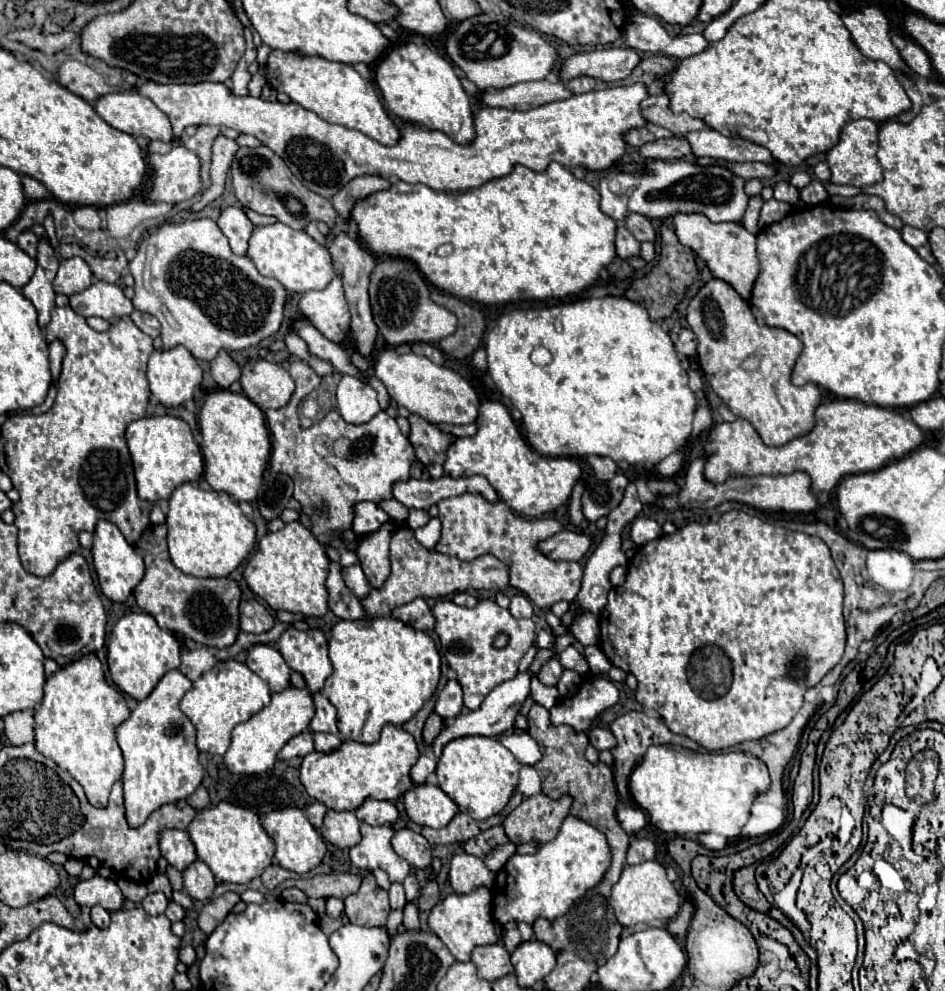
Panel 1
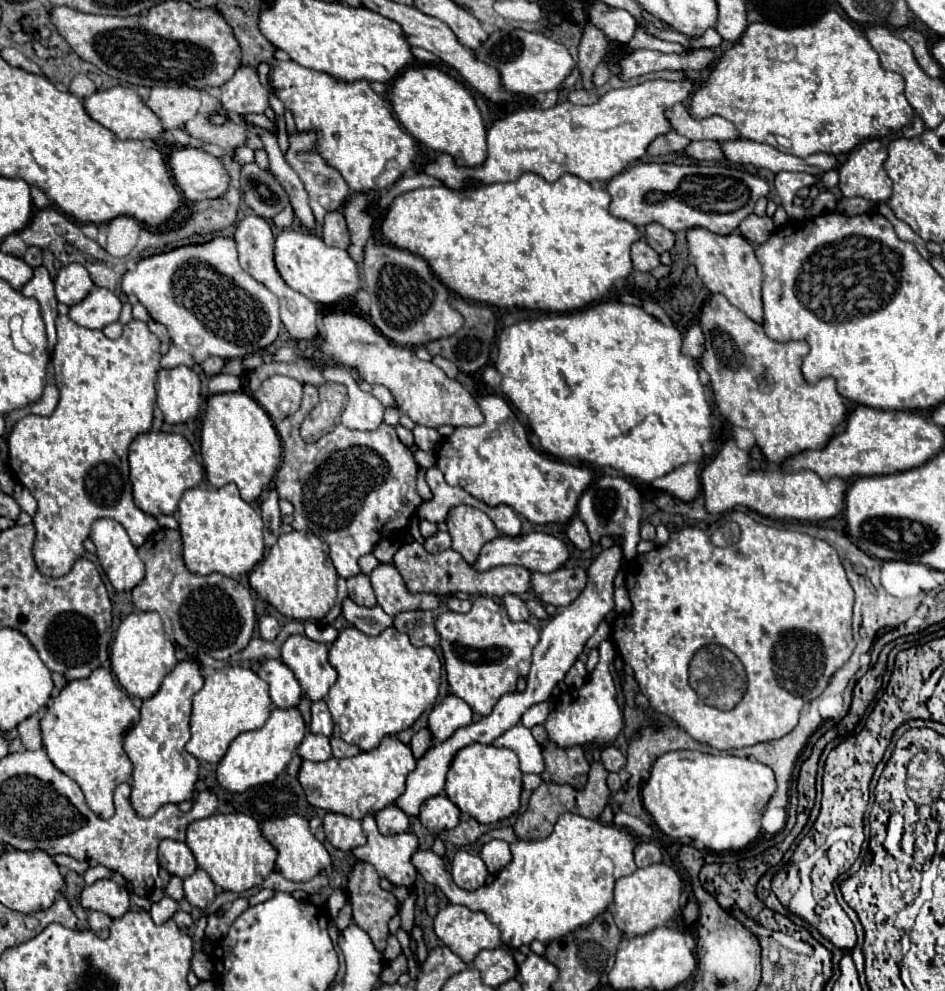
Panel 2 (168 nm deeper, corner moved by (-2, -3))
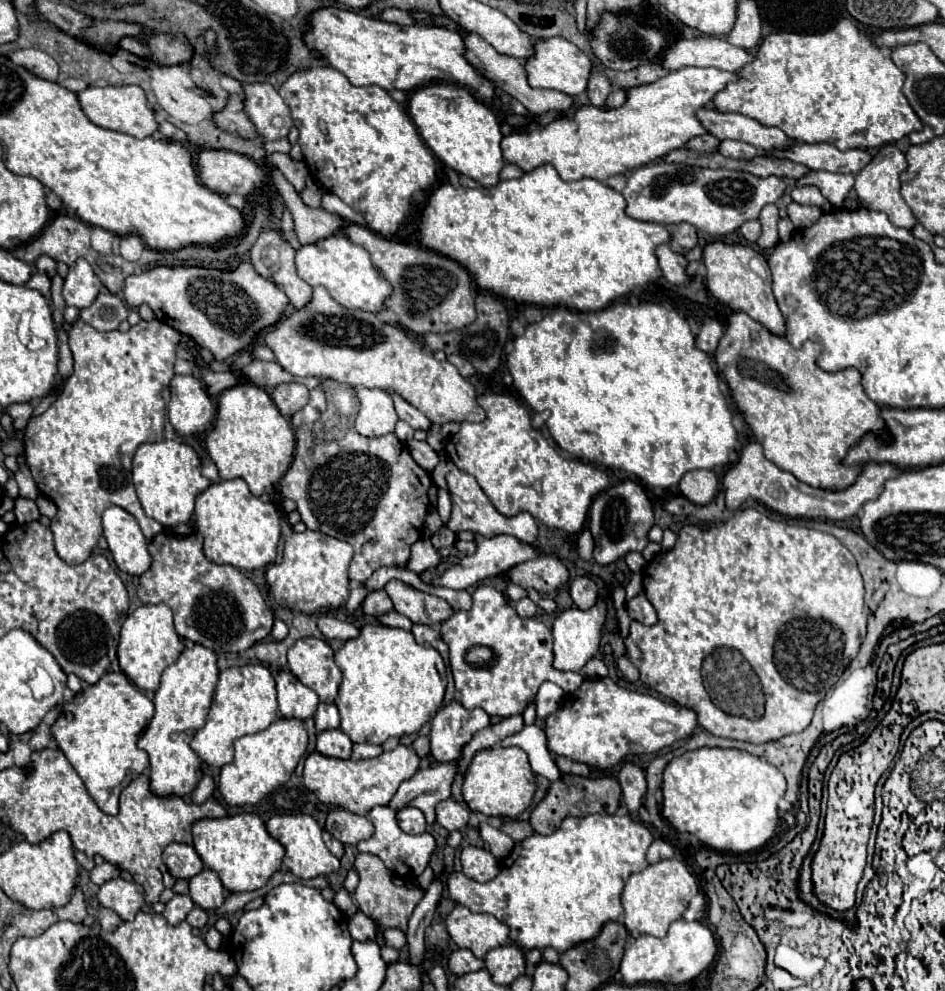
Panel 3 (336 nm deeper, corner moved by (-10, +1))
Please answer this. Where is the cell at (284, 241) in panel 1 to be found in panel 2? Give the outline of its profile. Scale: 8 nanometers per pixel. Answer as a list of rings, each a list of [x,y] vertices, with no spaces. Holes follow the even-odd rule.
[[[293,230],[281,232],[275,238],[275,264],[287,286],[323,306],[345,302],[363,290],[359,264],[347,254],[347,250],[327,246],[315,234],[301,234]]]

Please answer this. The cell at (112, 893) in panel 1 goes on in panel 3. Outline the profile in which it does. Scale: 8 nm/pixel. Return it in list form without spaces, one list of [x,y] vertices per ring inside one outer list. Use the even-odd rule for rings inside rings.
[[[113,878],[99,888],[97,900],[101,906],[117,912],[123,920],[133,920],[143,906],[143,888],[135,882]]]

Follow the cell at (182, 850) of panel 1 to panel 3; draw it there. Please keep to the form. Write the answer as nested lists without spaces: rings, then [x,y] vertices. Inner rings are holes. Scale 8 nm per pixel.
[[[171,842],[163,850],[163,862],[167,864],[173,878],[189,880],[203,870],[203,862],[195,852],[195,848],[181,842]]]

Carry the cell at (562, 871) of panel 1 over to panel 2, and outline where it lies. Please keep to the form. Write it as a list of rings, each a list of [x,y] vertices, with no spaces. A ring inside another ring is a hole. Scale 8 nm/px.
[[[565,812],[559,816],[549,838],[535,842],[513,842],[511,862],[503,866],[499,874],[495,874],[491,884],[481,886],[475,892],[455,886],[443,860],[435,852],[417,850],[411,860],[419,874],[429,884],[437,886],[451,904],[461,904],[469,910],[483,912],[487,920],[501,930],[501,940],[509,948],[519,948],[523,944],[531,944],[533,940],[547,946],[569,932],[589,926],[599,914],[609,910],[613,904],[615,882],[637,870],[633,862],[635,844],[635,836],[617,824],[607,826],[599,820]],[[601,858],[613,862],[611,874],[597,870],[597,862]]]

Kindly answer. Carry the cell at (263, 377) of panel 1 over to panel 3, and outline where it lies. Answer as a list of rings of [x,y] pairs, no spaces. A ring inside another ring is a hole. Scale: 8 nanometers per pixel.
[[[287,382],[287,384],[279,384],[271,392],[271,398],[273,398],[275,406],[279,408],[279,412],[289,420],[297,410],[301,410],[307,404],[309,390],[307,390],[307,386],[303,386],[299,382]]]

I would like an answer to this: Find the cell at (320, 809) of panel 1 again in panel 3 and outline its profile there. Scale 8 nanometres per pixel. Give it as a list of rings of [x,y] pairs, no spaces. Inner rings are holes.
[[[323,828],[323,840],[325,840],[327,848],[329,848],[329,850],[331,850],[335,856],[339,856],[339,858],[343,856],[343,844],[341,844],[339,840],[335,840],[335,838],[333,838],[333,836],[331,836],[331,834],[329,834],[325,828]]]

